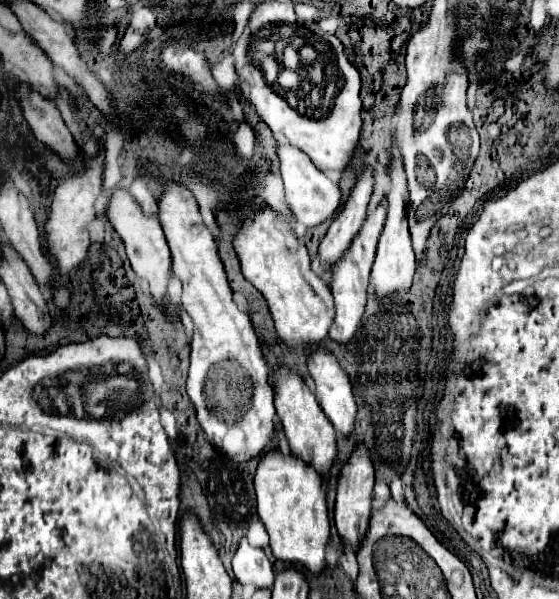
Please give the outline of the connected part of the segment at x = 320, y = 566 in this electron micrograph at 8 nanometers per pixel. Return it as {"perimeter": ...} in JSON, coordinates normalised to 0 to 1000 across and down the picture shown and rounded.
{"perimeter":[[[481,753],[467,763],[456,790],[460,856],[485,896],[488,930],[524,947],[538,943],[549,960],[571,960],[585,947],[581,917],[592,900],[592,876],[574,810],[574,796],[556,776],[524,760],[510,763],[503,753]]]}

